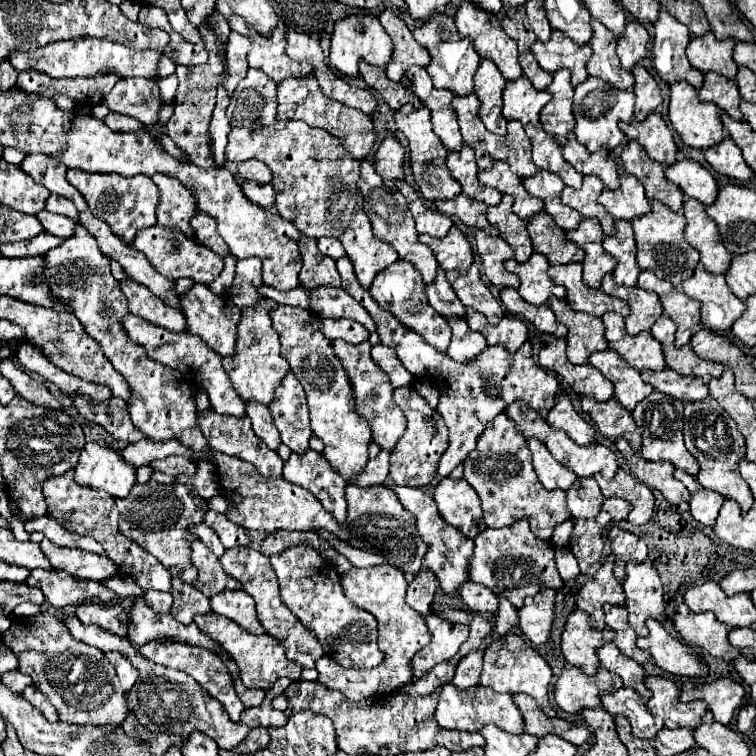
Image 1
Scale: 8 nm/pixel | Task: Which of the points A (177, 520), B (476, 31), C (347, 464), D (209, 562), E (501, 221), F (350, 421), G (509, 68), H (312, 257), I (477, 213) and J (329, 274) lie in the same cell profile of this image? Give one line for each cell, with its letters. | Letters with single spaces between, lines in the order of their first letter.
A
B G
C F
D
E
H J
I

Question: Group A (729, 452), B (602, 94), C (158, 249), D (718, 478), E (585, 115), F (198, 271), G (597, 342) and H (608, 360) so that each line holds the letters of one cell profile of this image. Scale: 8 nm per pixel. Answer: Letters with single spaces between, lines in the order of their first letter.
A D
B E
C F
G
H

